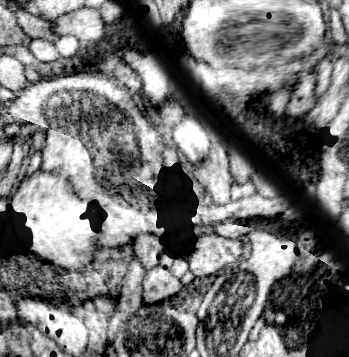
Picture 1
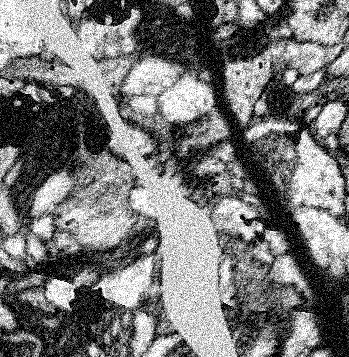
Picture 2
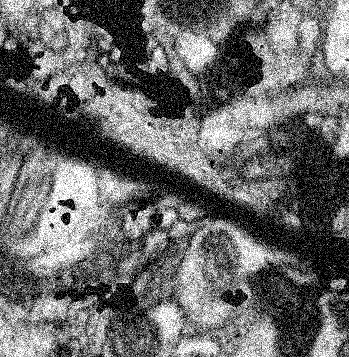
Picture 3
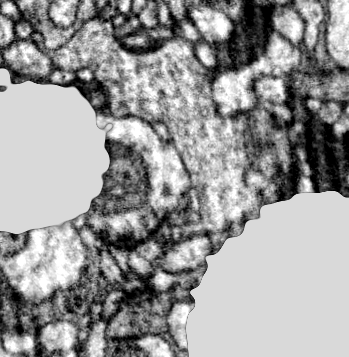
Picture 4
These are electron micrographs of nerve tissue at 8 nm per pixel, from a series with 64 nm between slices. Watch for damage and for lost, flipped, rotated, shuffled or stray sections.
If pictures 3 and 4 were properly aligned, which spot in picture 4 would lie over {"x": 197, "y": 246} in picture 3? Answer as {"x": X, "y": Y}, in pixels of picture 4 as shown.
{"x": 181, "y": 297}

